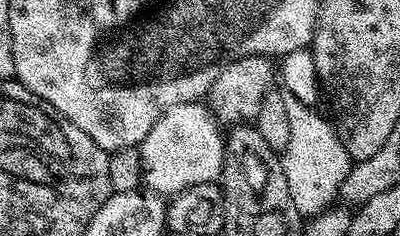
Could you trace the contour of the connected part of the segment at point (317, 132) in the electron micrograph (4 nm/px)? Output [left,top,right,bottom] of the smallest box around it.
[281,97,353,217]

